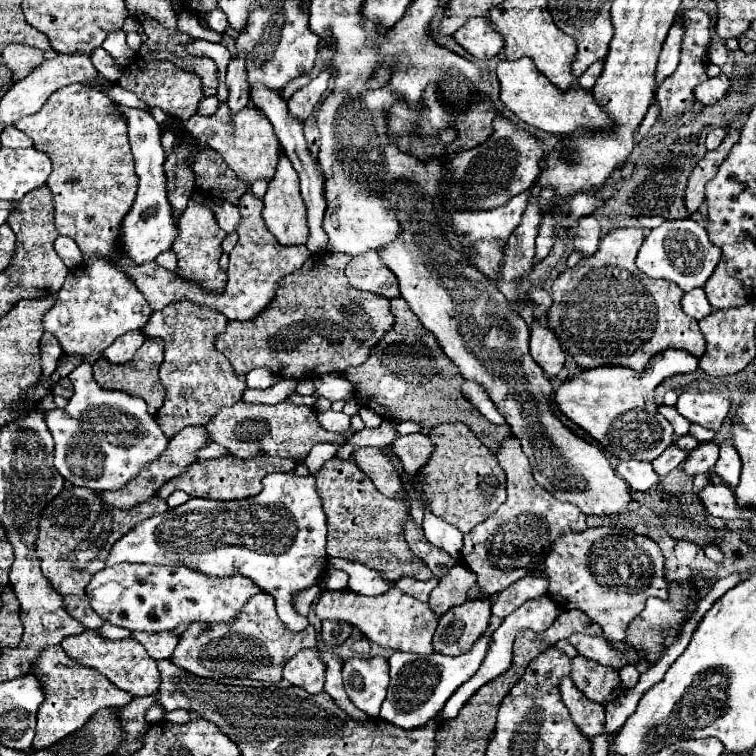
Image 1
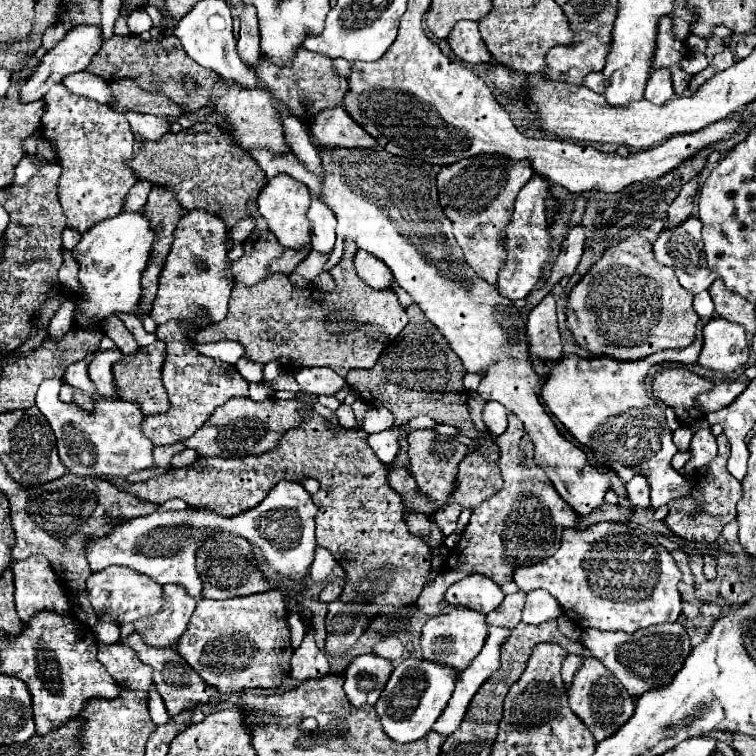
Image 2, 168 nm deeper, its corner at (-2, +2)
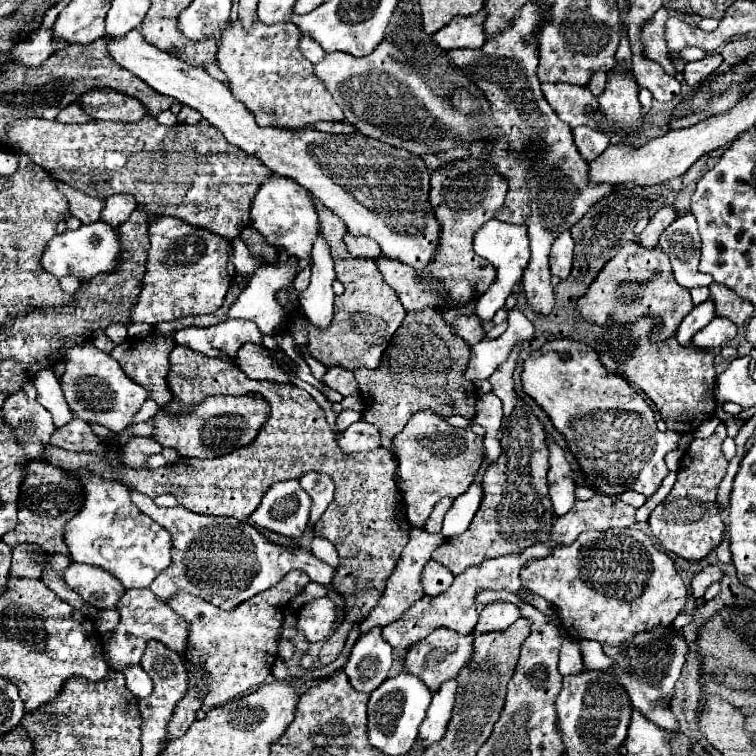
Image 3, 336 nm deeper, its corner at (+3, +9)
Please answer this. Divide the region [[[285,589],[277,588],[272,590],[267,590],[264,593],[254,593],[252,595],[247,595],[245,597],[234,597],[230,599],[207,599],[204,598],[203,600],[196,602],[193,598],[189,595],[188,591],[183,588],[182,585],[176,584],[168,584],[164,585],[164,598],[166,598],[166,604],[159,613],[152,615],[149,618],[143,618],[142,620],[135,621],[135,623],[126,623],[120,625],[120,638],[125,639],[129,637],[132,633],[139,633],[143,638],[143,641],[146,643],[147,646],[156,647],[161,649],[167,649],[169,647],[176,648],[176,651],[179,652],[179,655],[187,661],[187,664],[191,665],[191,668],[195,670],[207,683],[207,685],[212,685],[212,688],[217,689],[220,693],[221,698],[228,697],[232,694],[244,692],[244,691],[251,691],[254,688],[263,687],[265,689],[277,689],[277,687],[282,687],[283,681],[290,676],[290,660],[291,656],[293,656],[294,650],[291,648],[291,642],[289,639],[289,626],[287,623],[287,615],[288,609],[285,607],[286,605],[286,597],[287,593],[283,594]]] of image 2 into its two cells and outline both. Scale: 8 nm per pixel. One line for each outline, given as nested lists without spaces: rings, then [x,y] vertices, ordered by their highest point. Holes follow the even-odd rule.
[[[164,585],[166,604],[159,613],[149,618],[120,625],[120,638],[139,633],[147,646],[176,648],[179,638],[186,633],[188,621],[194,612],[196,601],[182,585]]]
[[[277,588],[272,590],[267,590],[264,593],[254,593],[252,595],[247,595],[245,597],[234,597],[230,599],[207,599],[196,602],[194,607],[194,612],[191,616],[191,619],[188,621],[187,631],[183,633],[183,636],[179,638],[178,645],[176,645],[176,651],[179,652],[179,655],[187,661],[187,664],[191,665],[191,668],[195,670],[207,683],[207,685],[212,685],[212,688],[217,689],[220,693],[221,698],[228,697],[232,694],[251,691],[254,688],[263,687],[265,689],[277,689],[277,687],[282,687],[283,681],[290,676],[290,660],[293,656],[294,650],[291,648],[291,642],[289,639],[289,626],[287,623],[288,609],[286,605],[287,593],[283,594],[285,589]]]

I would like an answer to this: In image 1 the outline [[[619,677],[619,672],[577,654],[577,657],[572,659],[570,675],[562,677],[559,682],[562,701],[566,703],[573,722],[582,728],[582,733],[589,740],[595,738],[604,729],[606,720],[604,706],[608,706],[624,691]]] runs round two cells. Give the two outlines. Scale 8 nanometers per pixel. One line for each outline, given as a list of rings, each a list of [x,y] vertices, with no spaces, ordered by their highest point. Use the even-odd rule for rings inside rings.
[[[578,655],[572,659],[571,677],[575,687],[593,703],[608,706],[623,691],[619,672]]]
[[[565,676],[559,682],[559,692],[561,692],[562,701],[566,703],[567,709],[576,722],[582,733],[591,740],[599,735],[605,726],[606,713],[603,705],[589,701],[571,680],[571,677]]]

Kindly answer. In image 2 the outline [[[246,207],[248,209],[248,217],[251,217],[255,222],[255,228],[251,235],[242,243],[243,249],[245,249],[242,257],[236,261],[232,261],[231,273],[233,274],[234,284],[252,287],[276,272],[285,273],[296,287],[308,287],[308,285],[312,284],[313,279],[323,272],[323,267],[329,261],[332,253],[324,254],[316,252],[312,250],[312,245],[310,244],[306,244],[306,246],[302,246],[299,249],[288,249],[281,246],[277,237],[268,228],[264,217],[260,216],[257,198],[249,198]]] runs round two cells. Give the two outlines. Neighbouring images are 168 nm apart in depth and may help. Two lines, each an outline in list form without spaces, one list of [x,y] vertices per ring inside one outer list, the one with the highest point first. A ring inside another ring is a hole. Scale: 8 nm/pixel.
[[[249,198],[246,207],[248,209],[248,217],[251,217],[255,222],[255,228],[251,235],[242,243],[243,249],[245,249],[242,257],[236,261],[232,261],[231,273],[233,274],[234,284],[252,287],[260,281],[264,281],[264,279],[267,279],[273,273],[285,273],[287,276],[293,273],[299,263],[309,255],[309,252],[312,250],[312,245],[306,244],[306,246],[302,246],[299,249],[288,249],[287,247],[281,246],[277,237],[268,228],[264,217],[260,216],[257,198]]]
[[[311,250],[309,255],[299,263],[295,271],[288,275],[291,283],[300,288],[308,287],[312,284],[313,279],[323,272],[323,267],[329,261],[331,254],[331,252],[324,254]]]

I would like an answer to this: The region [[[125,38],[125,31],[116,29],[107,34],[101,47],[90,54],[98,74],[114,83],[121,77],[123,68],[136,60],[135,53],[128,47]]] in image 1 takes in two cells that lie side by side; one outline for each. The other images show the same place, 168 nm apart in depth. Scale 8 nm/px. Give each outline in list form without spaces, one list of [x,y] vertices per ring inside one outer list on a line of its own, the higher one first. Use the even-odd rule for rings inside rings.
[[[116,29],[110,34],[107,34],[105,40],[101,44],[101,47],[115,59],[121,68],[127,67],[129,63],[136,60],[135,53],[132,51],[126,42],[125,31],[123,29]]]
[[[97,47],[90,54],[93,66],[97,69],[98,74],[103,75],[106,79],[110,79],[116,83],[122,75],[123,68],[115,62],[115,59],[103,49]]]

